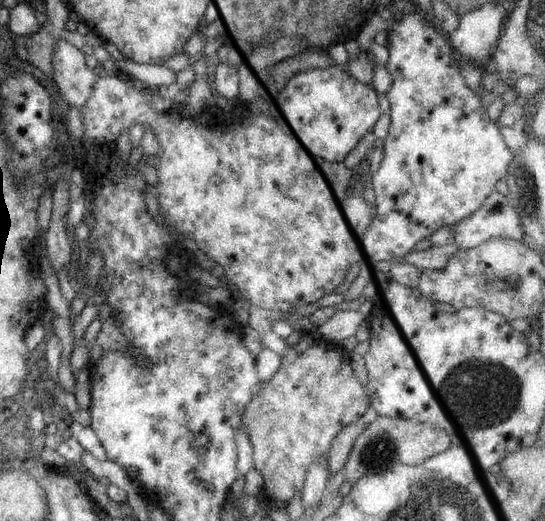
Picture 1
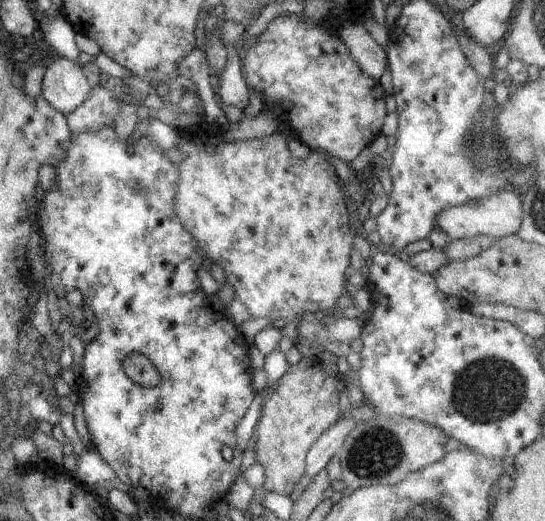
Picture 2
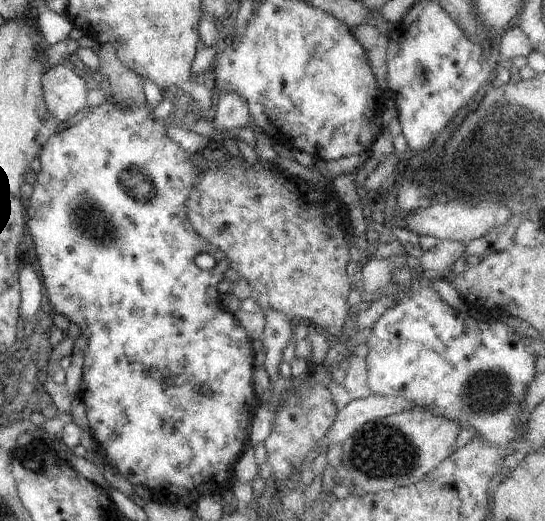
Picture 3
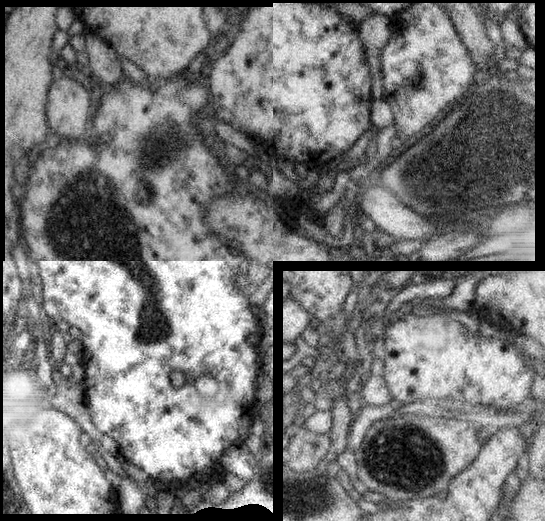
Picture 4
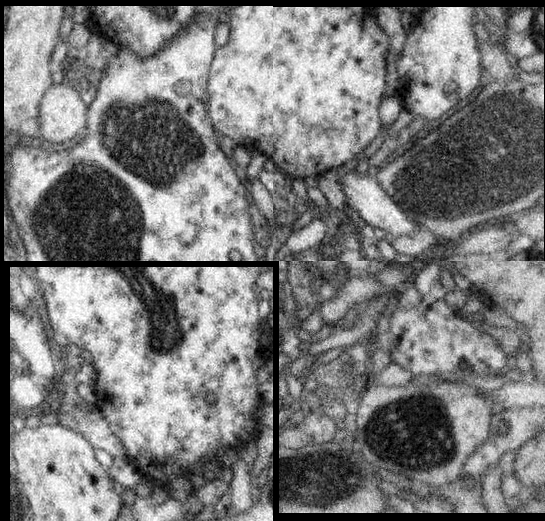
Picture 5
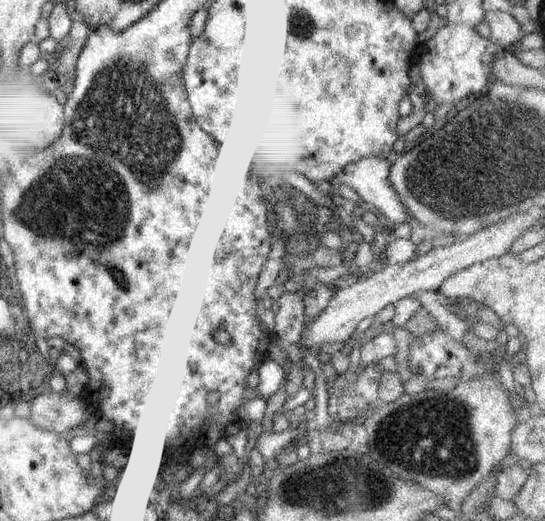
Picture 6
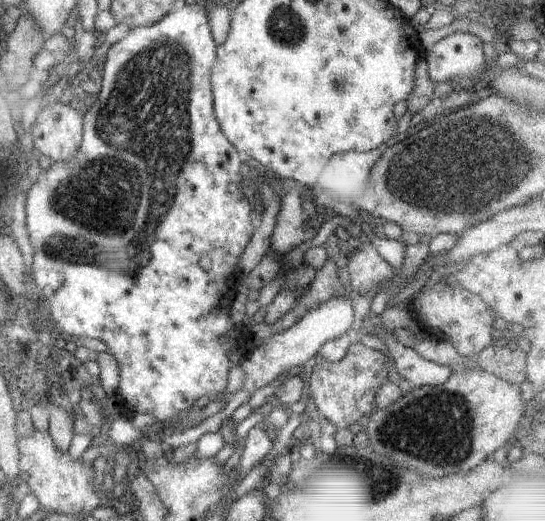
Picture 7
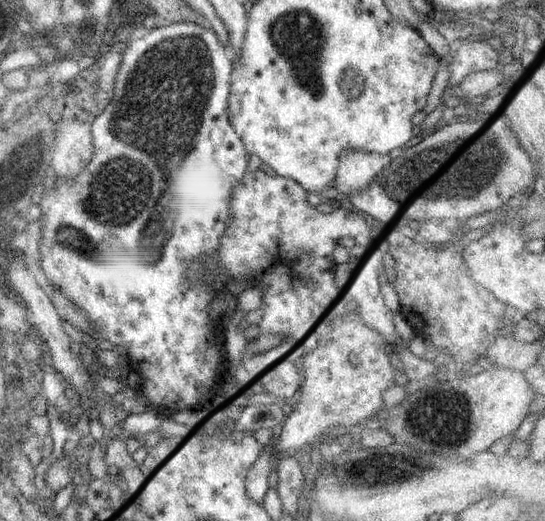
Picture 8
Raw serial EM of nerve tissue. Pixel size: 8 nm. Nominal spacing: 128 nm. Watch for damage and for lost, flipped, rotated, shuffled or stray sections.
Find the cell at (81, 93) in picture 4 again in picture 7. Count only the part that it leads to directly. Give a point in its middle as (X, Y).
(56, 132)

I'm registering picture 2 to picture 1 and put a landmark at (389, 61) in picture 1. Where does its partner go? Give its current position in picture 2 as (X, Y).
(395, 58)

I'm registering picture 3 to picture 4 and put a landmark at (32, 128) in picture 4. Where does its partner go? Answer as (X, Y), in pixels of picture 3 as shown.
(28, 121)

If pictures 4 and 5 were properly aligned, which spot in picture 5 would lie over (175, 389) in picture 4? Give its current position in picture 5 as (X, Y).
(183, 402)

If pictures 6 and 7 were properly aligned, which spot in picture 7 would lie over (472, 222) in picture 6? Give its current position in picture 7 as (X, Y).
(453, 218)

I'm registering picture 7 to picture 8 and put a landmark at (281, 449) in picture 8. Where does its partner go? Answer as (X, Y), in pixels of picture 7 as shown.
(287, 454)

